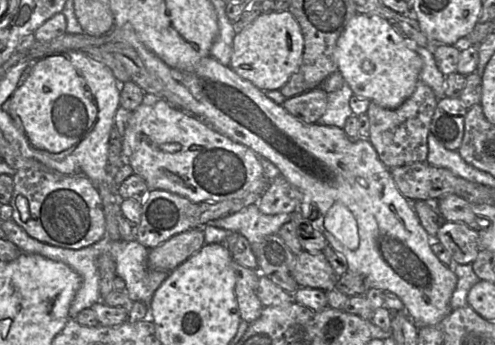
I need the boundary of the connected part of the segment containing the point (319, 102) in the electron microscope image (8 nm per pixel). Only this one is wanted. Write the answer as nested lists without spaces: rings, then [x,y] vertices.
[[[321,87],[287,98],[282,106],[292,116],[307,124],[315,124],[326,111],[328,93]]]

